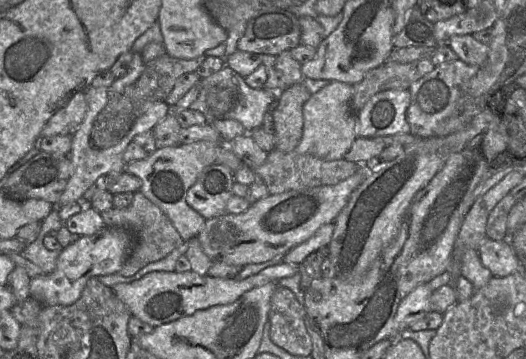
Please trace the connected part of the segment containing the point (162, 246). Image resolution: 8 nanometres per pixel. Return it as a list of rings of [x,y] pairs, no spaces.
[[[141,191],[134,193],[133,201],[129,206],[124,208],[113,207],[100,212],[100,214],[105,226],[127,229],[135,237],[133,250],[122,269],[118,272],[121,276],[129,277],[136,274],[146,265],[163,259],[184,242],[169,218],[159,207],[147,199]]]

